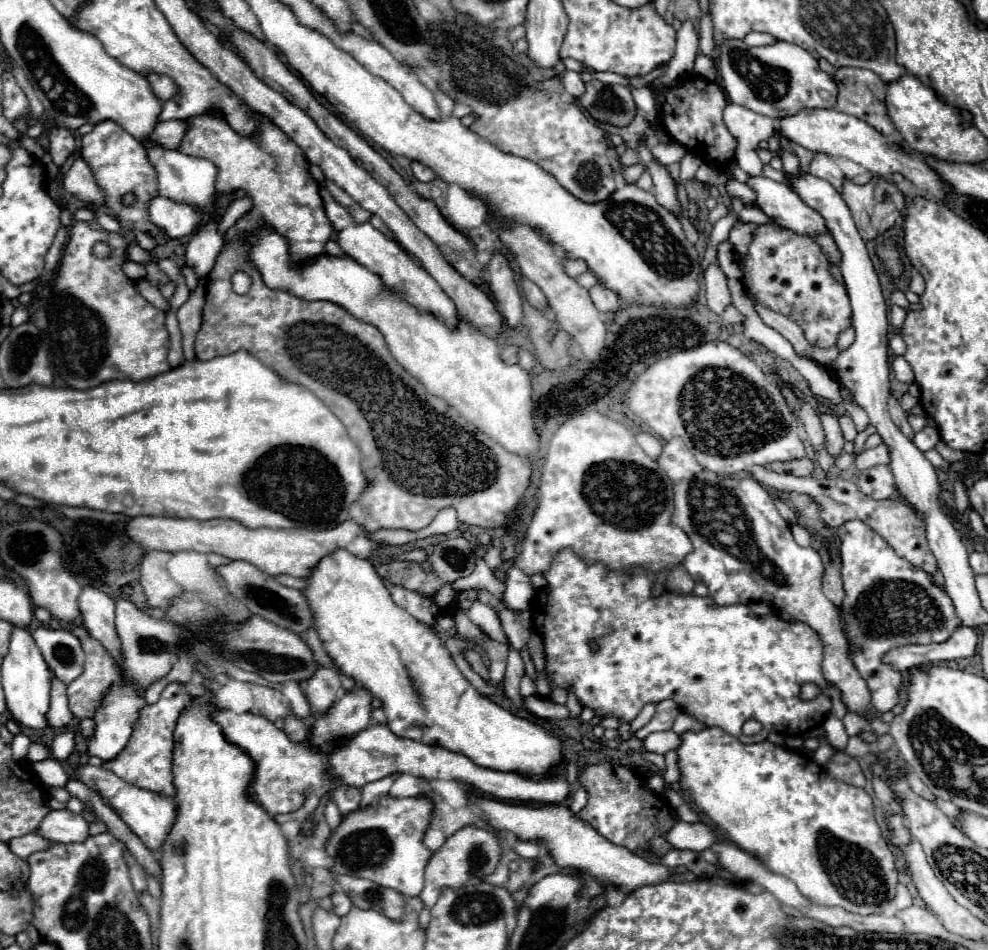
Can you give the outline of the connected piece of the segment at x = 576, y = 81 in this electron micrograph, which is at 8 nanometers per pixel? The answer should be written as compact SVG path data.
M565 72L563 74L563 86L565 86L567 94L573 98L581 98L585 94L585 86L581 82L579 72Z

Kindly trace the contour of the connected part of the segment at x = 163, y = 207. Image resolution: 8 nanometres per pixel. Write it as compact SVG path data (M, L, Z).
M155 196L149 202L149 220L159 226L167 238L183 238L197 228L201 222L201 212L187 204L177 204L169 198Z

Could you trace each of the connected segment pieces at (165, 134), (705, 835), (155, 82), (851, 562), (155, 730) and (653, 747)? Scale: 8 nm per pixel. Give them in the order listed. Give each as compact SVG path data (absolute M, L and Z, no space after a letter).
M169 120L159 122L151 134L151 140L159 142L163 148L179 148L185 132L189 130L187 120Z
M677 822L667 834L665 840L675 848L675 850L691 850L691 852L703 852L715 842L713 830L699 822L699 824L687 824L687 822Z
M149 74L147 80L149 80L149 84L151 84L151 88L153 88L153 92L155 92L155 96L159 100L165 102L165 100L171 100L173 96L177 96L177 86L175 86L175 82L169 76Z
M861 520L845 522L837 528L837 536L841 538L843 584L847 588L840 619L848 636L849 655L871 690L873 708L889 712L899 700L897 692L903 686L903 678L901 672L881 664L881 656L903 644L943 642L961 624L949 596L923 570L899 558L867 524Z
M169 684L159 702L153 706L145 706L141 710L141 716L133 728L133 736L129 740L129 744L123 748L123 752L119 752L113 760L107 760L103 764L105 770L111 770L113 774L117 774L119 778L123 778L125 782L137 786L137 788L145 788L163 796L173 796L175 788L173 788L173 776L171 776L171 760L173 760L173 728L175 722L179 718L179 712L191 704L191 696L183 692L183 684Z
M667 730L667 732L653 732L643 740L643 748L647 752L665 754L669 750L675 750L679 746L679 734Z

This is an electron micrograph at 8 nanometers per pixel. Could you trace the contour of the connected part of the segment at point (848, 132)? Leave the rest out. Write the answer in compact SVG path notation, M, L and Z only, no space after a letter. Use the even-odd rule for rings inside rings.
M801 110L795 116L787 116L779 120L781 134L813 152L823 152L827 156L843 156L849 158L867 170L871 170L877 176L889 176L889 174L901 174L905 180L909 180L915 188L931 194L935 200L945 200L951 188L945 188L941 180L937 180L937 172L921 160L921 154L913 152L911 148L897 144L881 132L877 132L873 126L865 124L863 120L857 120L855 116L837 112L837 110Z

